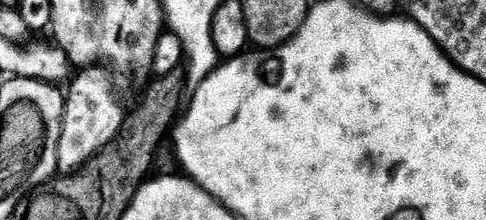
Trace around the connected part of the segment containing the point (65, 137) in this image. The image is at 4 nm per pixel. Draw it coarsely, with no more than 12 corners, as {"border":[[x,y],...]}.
{"border":[[82,70],[65,93],[58,172],[72,176],[118,136],[110,84]]}

